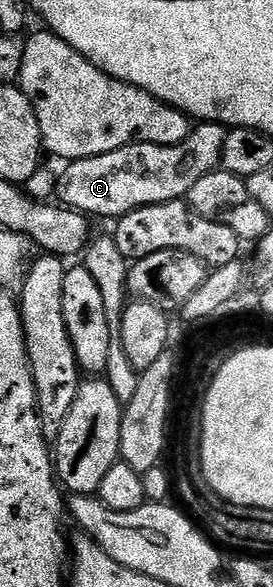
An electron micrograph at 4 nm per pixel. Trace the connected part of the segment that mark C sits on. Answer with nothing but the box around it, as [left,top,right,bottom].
[57,122,226,220]

